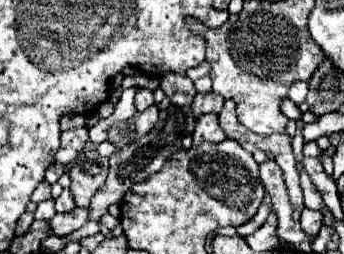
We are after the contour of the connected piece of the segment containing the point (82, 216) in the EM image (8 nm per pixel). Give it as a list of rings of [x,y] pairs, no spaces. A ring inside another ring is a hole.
[[[75,207],[73,211],[67,213],[57,213],[53,217],[53,221],[49,221],[51,229],[55,235],[69,235],[73,231],[77,231],[79,227],[83,227],[89,221],[89,207]]]

